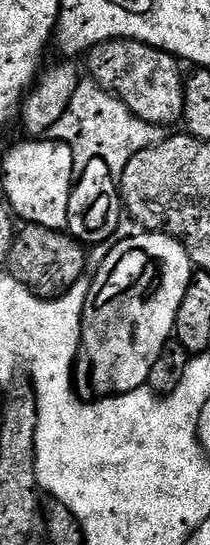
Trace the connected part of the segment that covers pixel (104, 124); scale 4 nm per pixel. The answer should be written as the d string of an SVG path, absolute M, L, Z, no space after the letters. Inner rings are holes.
M120 99L111 102L107 112L109 114L103 114L107 118L97 118L101 114L93 114L95 118L87 118L91 114L81 114L79 118L63 114L59 121L48 130L48 137L52 141L65 143L73 152L74 172L77 176L83 174L89 160L103 159L109 164L115 180L119 181L123 178L125 167L133 156L147 147L162 142L165 137L162 127L141 120Z

